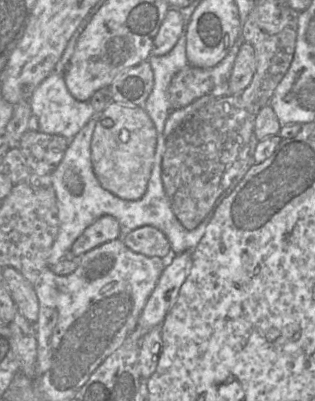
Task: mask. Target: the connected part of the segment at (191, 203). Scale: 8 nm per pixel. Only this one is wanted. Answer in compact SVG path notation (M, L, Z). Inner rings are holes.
M248 19L242 25L241 40L250 44L255 53L256 70L251 83L240 93L215 98L194 114L187 117L169 136L162 159L162 181L171 208L188 230L197 228L209 213L218 197L228 188L233 188L255 164L254 151L259 140L254 134L254 125L259 111L269 105L277 85L288 71L294 57L298 31L297 19L278 34L270 35Z

